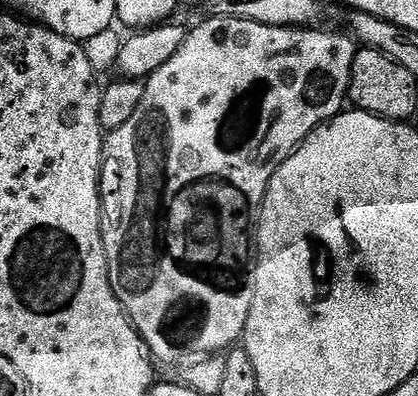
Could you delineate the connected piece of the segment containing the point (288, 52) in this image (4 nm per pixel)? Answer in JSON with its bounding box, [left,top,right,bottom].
[100,16,356,367]

